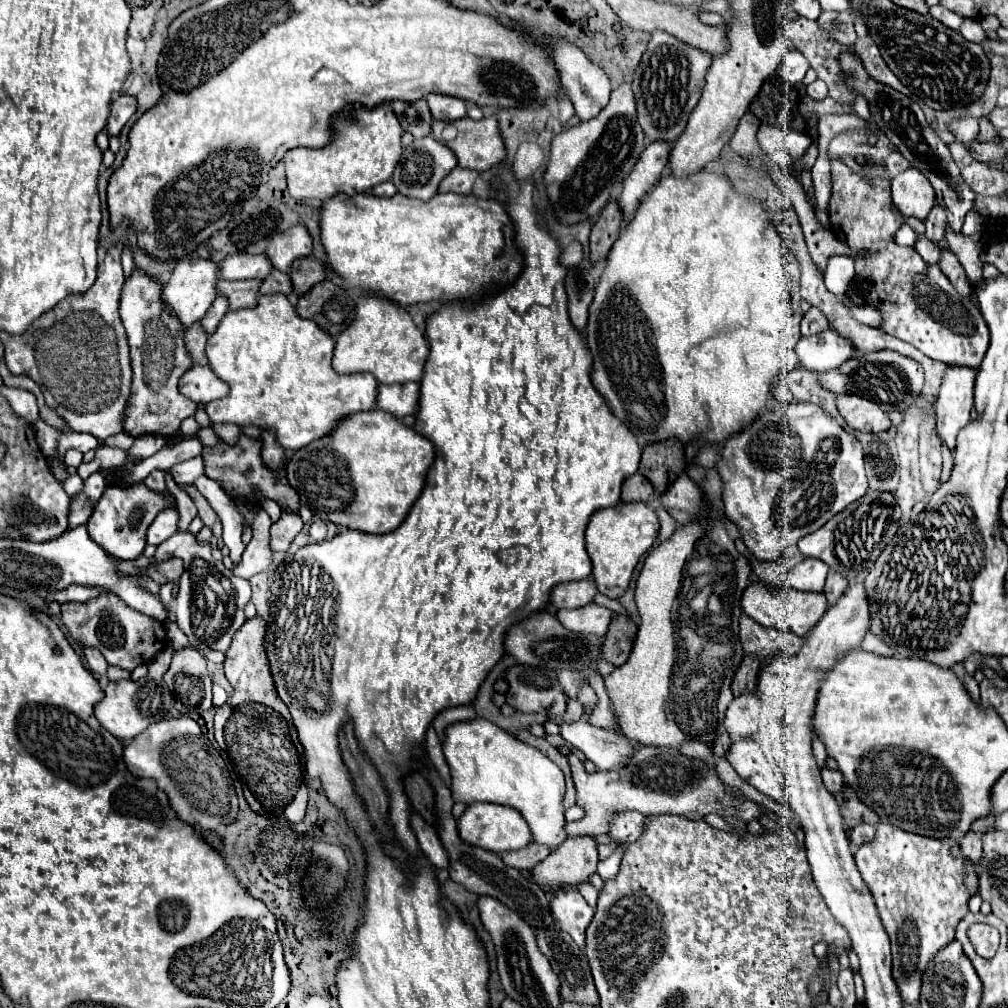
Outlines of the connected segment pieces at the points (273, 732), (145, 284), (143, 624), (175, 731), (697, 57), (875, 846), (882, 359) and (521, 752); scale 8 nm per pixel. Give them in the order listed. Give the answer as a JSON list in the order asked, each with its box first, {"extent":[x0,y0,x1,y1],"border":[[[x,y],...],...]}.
[{"extent":[215,617,307,823],"border":[[[261,617],[247,619],[237,631],[227,649],[225,675],[233,693],[225,705],[215,707],[215,739],[221,749],[233,759],[243,795],[257,815],[273,821],[285,819],[287,823],[301,823],[307,811],[307,783],[305,761],[297,745],[297,729],[287,705],[275,691],[267,651],[265,651],[267,623]]]},{"extent":[119,269,197,437],"border":[[[135,269],[131,279],[123,285],[119,311],[129,337],[133,367],[133,385],[125,407],[123,431],[131,437],[141,437],[145,433],[171,437],[179,431],[179,423],[197,411],[197,405],[191,399],[185,399],[177,389],[179,377],[191,367],[189,357],[185,355],[183,327],[165,315],[165,307],[161,307],[161,285],[139,269]]]},{"extent":[61,595,169,671],"border":[[[103,595],[85,603],[63,603],[61,619],[73,639],[77,639],[83,647],[99,649],[109,665],[117,665],[125,671],[133,671],[137,665],[149,663],[169,643],[163,623],[141,615],[123,599],[113,595]]]},{"extent":[123,717,239,831],"border":[[[179,717],[153,723],[153,727],[125,745],[123,759],[131,775],[157,783],[157,787],[169,797],[171,809],[183,823],[191,825],[193,831],[219,831],[221,825],[235,823],[239,805],[229,771],[223,757],[201,733],[195,719]]]},{"extent":[631,31,713,143],"border":[[[655,31],[647,45],[647,51],[635,69],[631,83],[637,99],[637,117],[645,131],[647,143],[667,141],[673,143],[685,129],[687,119],[701,99],[705,73],[711,67],[713,57],[693,45],[685,45],[665,31]]]},{"extent":[853,821,979,1007],"border":[[[883,821],[877,823],[877,833],[873,841],[861,845],[853,857],[863,875],[863,881],[867,883],[869,891],[875,897],[879,915],[889,933],[891,947],[893,947],[893,979],[899,987],[901,999],[907,1005],[919,1007],[921,979],[925,975],[927,965],[933,961],[933,957],[941,949],[945,949],[955,939],[955,929],[969,911],[967,901],[979,891],[977,867],[975,863],[963,857],[959,843],[953,839],[947,839],[947,837],[933,839],[933,837],[909,833],[899,827],[893,827],[891,823],[883,823]]]},{"extent":[819,351,925,413],"border":[[[875,351],[863,357],[851,357],[841,367],[821,373],[819,383],[833,393],[861,395],[877,403],[887,413],[893,409],[905,413],[907,407],[911,407],[921,397],[925,377],[923,377],[923,365],[915,363],[915,359],[905,357],[897,351]]]},{"extent":[443,717,567,853],"border":[[[477,717],[473,721],[453,723],[445,729],[443,755],[451,769],[451,793],[455,801],[465,805],[489,801],[517,809],[531,827],[533,841],[547,845],[551,853],[567,839],[561,807],[565,795],[563,773],[541,751],[517,741],[495,723]]]}]

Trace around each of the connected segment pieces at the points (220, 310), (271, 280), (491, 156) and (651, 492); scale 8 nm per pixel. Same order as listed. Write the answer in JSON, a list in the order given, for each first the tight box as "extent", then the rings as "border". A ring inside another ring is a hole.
[{"extent":[199,297,227,335],"border":[[[217,297],[217,299],[213,301],[213,305],[209,307],[209,311],[205,313],[205,317],[199,321],[201,327],[203,327],[203,331],[205,331],[207,335],[213,335],[215,329],[219,327],[219,323],[221,323],[221,319],[223,319],[225,313],[227,313],[227,301],[225,301],[223,297]]]},{"extent":[259,269,291,295],"border":[[[273,269],[273,271],[263,279],[259,293],[263,293],[263,295],[275,295],[275,293],[289,295],[289,293],[291,293],[291,279],[289,279],[289,275]]]},{"extent":[431,117,505,171],"border":[[[463,117],[453,123],[433,121],[431,135],[437,141],[445,143],[457,155],[459,165],[465,169],[487,171],[505,159],[505,147],[503,147],[503,139],[499,135],[495,117],[483,117],[481,121]],[[447,125],[453,125],[457,129],[455,139],[451,139],[451,141],[443,139],[443,135],[441,135]]]},{"extent":[621,473,655,503],"border":[[[633,473],[623,481],[621,501],[635,503],[635,501],[651,501],[653,497],[655,497],[655,487],[641,473]]]}]

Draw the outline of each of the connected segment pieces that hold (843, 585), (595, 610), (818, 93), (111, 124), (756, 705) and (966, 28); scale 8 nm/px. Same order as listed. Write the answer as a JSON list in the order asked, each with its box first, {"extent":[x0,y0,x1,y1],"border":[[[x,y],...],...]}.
[{"extent":[823,571,849,605],"border":[[[831,571],[827,575],[827,585],[825,585],[825,591],[823,591],[823,595],[827,597],[827,603],[835,605],[841,599],[841,595],[847,591],[847,587],[849,587],[849,581],[843,575]]]},{"extent":[555,603,613,637],"border":[[[589,603],[581,609],[573,609],[573,611],[561,609],[561,611],[557,611],[555,617],[559,619],[559,623],[565,629],[569,629],[573,633],[589,633],[589,635],[603,637],[607,633],[607,625],[613,617],[613,611],[599,607],[595,603]]]},{"extent":[807,79,827,101],"border":[[[817,79],[817,81],[813,81],[811,85],[807,85],[807,95],[809,95],[811,99],[817,99],[817,101],[825,99],[825,97],[827,97],[827,85],[825,85],[825,81]]]},{"extent":[107,95,137,135],"border":[[[119,95],[113,103],[111,103],[111,115],[107,121],[107,133],[109,135],[119,135],[119,131],[125,127],[125,123],[129,121],[129,117],[135,113],[137,109],[137,101],[131,95]]]},{"extent":[725,693,761,739],"border":[[[755,693],[739,695],[731,701],[725,713],[725,729],[733,739],[753,737],[753,719],[759,719],[761,701]]]},{"extent":[959,19,987,43],"border":[[[965,19],[965,23],[961,25],[959,31],[961,31],[961,35],[965,35],[973,43],[987,41],[987,33],[981,29],[981,25],[979,25],[977,19]]]}]

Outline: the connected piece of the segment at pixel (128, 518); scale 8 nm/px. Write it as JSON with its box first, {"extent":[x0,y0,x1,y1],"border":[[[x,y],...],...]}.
{"extent":[87,483,175,559],"border":[[[137,483],[131,487],[107,487],[95,505],[93,515],[89,517],[89,523],[87,523],[89,537],[113,557],[137,559],[143,553],[145,535],[151,521],[161,511],[161,507],[167,507],[171,501],[175,501],[171,493],[163,497],[159,493],[149,491],[143,483]]]}

